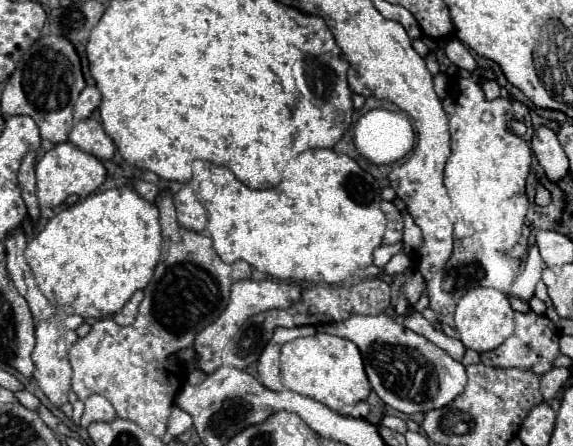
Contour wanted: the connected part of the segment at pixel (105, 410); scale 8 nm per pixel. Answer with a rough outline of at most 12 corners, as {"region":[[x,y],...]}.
{"region":[[103,395],[85,399],[81,427],[93,421],[113,421],[113,405]]}

